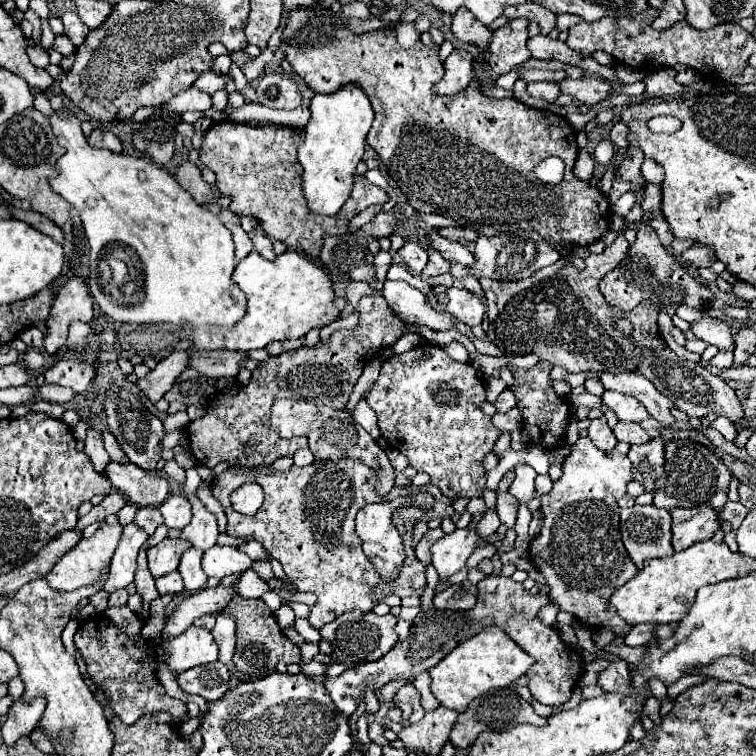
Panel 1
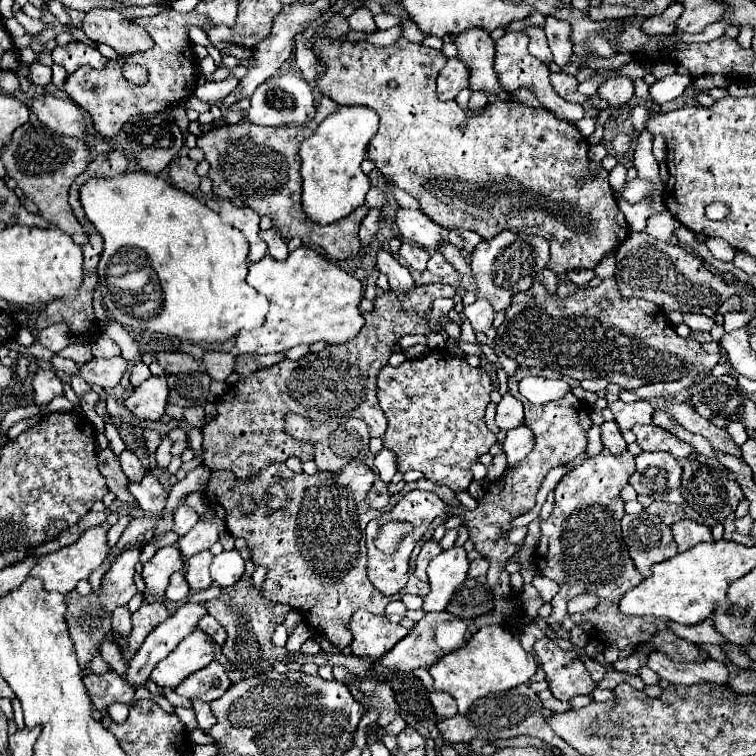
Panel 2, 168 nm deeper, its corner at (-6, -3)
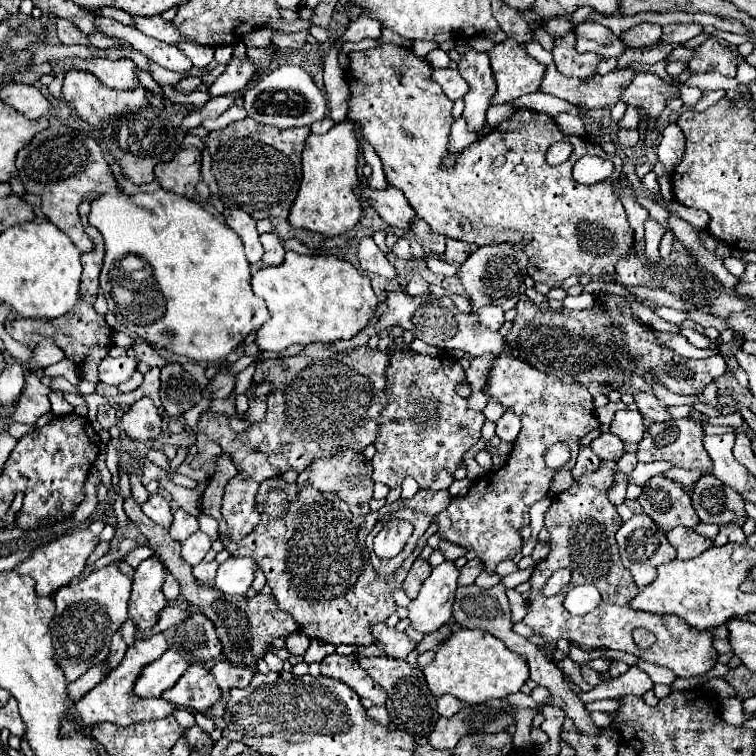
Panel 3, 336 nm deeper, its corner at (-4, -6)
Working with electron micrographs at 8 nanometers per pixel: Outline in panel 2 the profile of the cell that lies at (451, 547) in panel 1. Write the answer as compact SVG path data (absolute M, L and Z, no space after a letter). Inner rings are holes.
M451 547L443 551L435 559L431 559L427 567L429 575L429 593L423 597L423 611L445 611L453 591L465 581L469 569L469 559L463 547Z

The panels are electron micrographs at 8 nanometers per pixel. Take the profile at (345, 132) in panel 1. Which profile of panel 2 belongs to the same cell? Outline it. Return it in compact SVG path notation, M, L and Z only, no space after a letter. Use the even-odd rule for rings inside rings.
M339 107L329 115L315 133L301 143L301 179L303 179L303 211L317 225L335 223L365 203L369 177L361 171L367 145L377 133L379 117L369 107Z

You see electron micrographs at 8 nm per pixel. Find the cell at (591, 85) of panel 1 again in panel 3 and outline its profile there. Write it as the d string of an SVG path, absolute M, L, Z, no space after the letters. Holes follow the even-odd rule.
M651 72L635 74L631 84L621 90L621 100L627 106L645 108L649 112L649 116L653 116L653 118L657 118L663 112L665 100L669 96L679 96L677 88L669 86L667 82L663 82L659 76L655 76Z

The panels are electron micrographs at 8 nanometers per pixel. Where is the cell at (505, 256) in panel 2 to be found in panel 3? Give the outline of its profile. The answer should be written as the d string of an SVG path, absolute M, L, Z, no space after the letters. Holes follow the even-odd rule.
M495 244L495 246L481 246L475 250L459 268L459 278L473 302L473 310L495 304L501 306L503 310L511 310L519 296L525 294L527 284L527 268L529 268L529 258L523 250L523 244Z

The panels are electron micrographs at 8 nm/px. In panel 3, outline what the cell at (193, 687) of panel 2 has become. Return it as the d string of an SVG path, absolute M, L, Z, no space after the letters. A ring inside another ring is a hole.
M191 664L177 684L163 694L163 698L177 706L191 706L199 712L207 712L219 702L221 690L211 670L201 664Z

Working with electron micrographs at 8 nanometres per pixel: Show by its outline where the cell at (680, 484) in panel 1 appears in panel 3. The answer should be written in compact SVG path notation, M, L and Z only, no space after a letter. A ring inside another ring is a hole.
M701 476L695 482L691 502L699 520L707 524L741 526L747 518L741 494L729 486L723 486L715 476Z

